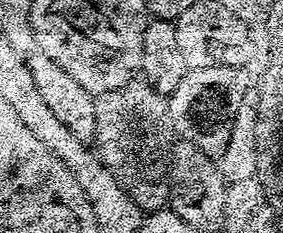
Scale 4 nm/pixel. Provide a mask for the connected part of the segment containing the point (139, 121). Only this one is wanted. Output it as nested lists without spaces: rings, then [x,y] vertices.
[[[131,84],[120,87],[116,90],[110,90],[102,95],[92,98],[91,115],[89,111],[89,129],[91,125],[91,143],[89,139],[89,150],[95,159],[95,163],[103,170],[103,175],[107,180],[121,192],[133,206],[139,208],[140,212],[159,211],[168,206],[167,202],[167,151],[171,148],[173,142],[173,134],[171,135],[171,111],[167,108],[168,100],[164,96],[159,95],[153,88],[147,87],[145,84]]]

